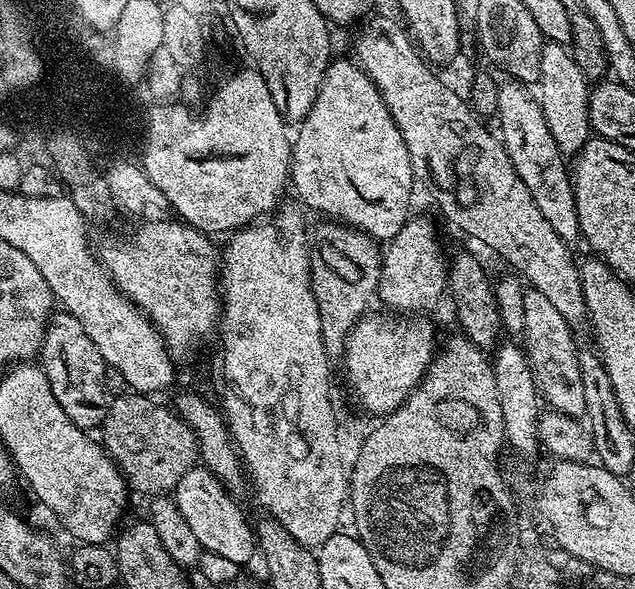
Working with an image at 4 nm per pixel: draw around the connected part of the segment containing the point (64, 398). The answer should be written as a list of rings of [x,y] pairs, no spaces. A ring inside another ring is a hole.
[[[67,311],[53,312],[48,322],[48,330],[44,333],[44,341],[40,344],[38,361],[50,383],[50,391],[54,391],[54,399],[58,399],[58,407],[62,407],[62,411],[66,411],[68,418],[79,429],[85,431],[92,431],[94,427],[103,426],[104,421],[100,418],[100,411],[76,405],[80,401],[80,397],[76,393],[72,393],[72,369],[78,373],[78,363],[80,363],[82,375],[84,375],[84,371],[86,371],[84,367],[94,367],[94,365],[86,365],[86,357],[88,359],[92,357],[98,363],[98,354],[94,341],[86,335],[85,328],[81,323],[78,323],[75,315]],[[78,357],[80,357],[80,361],[78,361]]]

